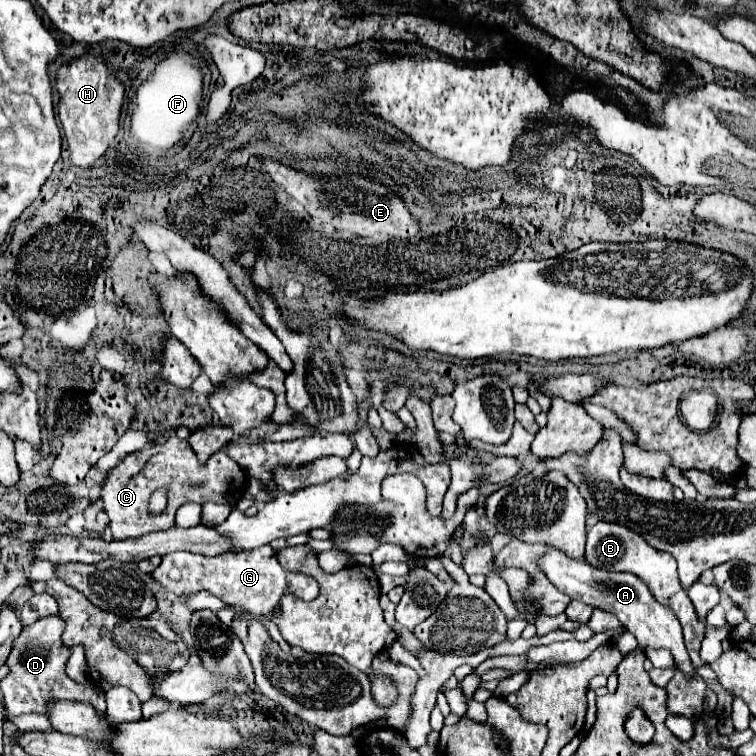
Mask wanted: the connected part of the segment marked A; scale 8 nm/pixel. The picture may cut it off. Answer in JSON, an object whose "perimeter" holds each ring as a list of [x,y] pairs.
{"perimeter":[[[559,549],[549,551],[539,561],[539,565],[545,571],[545,575],[549,577],[549,581],[561,593],[569,595],[571,599],[577,599],[577,601],[583,601],[587,605],[593,605],[597,609],[613,613],[623,623],[623,627],[629,629],[637,637],[641,651],[645,647],[665,647],[665,649],[669,649],[673,653],[673,659],[675,659],[677,667],[683,673],[695,673],[695,669],[691,667],[687,649],[683,645],[681,623],[675,619],[675,613],[669,607],[663,607],[651,595],[651,591],[647,591],[647,583],[643,583],[637,575],[595,569],[587,561],[579,561],[579,559],[571,559],[567,555],[563,555],[563,551],[559,551]]]}

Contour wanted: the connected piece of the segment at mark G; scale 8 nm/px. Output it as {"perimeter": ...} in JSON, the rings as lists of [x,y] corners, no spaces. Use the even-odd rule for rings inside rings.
{"perimeter":[[[271,545],[257,547],[255,551],[245,553],[221,553],[217,557],[205,557],[189,551],[175,551],[163,557],[159,569],[153,573],[153,579],[163,585],[169,595],[179,597],[185,593],[197,593],[201,589],[213,593],[223,603],[233,607],[243,607],[253,615],[269,615],[281,601],[281,593],[293,593],[303,601],[311,601],[319,595],[319,583],[315,577],[287,571],[275,559]]]}

